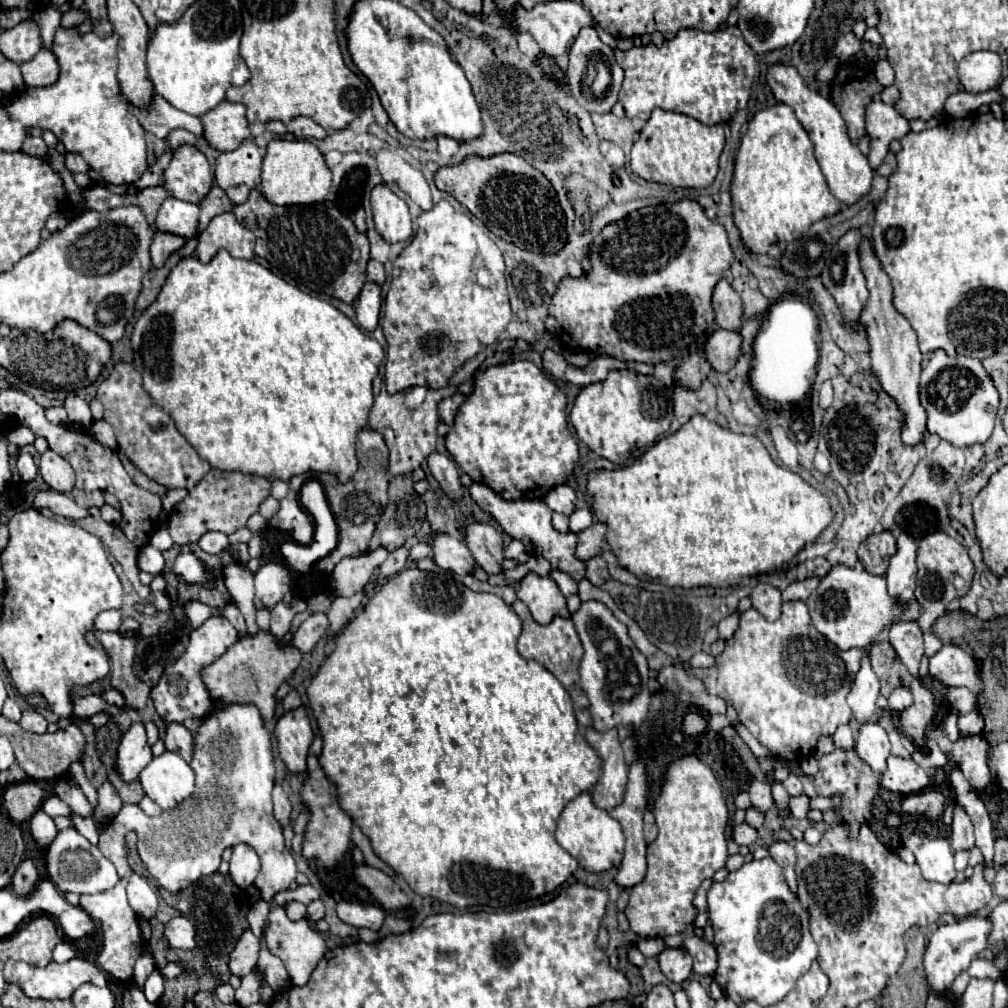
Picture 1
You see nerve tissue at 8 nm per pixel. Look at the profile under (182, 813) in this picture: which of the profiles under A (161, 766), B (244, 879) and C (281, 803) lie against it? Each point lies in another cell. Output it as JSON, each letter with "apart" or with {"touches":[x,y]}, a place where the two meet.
{"A":{"touches":[192,791]},"B":{"touches":[256,852]},"C":{"touches":[273,805]}}

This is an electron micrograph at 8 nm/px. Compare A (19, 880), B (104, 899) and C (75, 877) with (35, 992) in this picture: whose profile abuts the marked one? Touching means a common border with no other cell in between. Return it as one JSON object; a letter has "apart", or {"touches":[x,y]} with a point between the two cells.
{"A":"apart","B":{"touches":[103,970]},"C":"apart"}

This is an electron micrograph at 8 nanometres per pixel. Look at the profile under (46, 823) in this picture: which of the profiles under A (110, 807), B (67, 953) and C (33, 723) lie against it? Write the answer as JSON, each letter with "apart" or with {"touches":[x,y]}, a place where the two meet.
{"A":"apart","B":"apart","C":"apart"}

